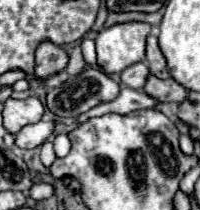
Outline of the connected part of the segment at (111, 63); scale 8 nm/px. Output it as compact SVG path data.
M141 21L103 27L97 37L97 65L105 73L121 73L125 67L145 59L145 39L151 25Z

